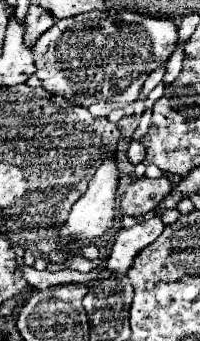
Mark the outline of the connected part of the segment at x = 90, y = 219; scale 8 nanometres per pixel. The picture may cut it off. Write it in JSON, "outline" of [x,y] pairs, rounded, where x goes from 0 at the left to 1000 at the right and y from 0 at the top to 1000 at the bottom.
{"outline":[[[530,463],[510,487],[480,499],[430,569],[360,604],[330,657],[310,663],[310,698],[370,692],[380,704],[330,721],[420,721],[470,698],[510,692],[570,657],[570,604],[580,604],[580,557],[590,557],[590,493],[560,463]]]}

